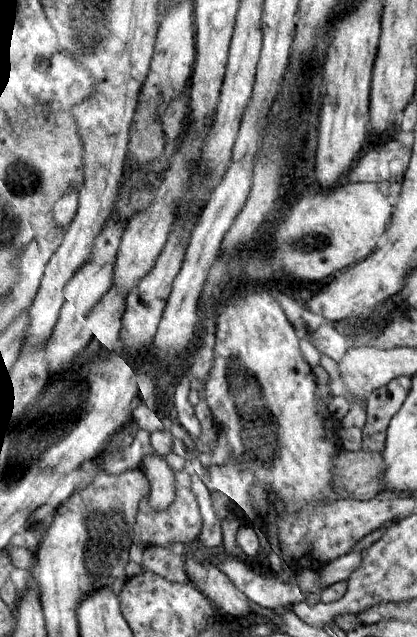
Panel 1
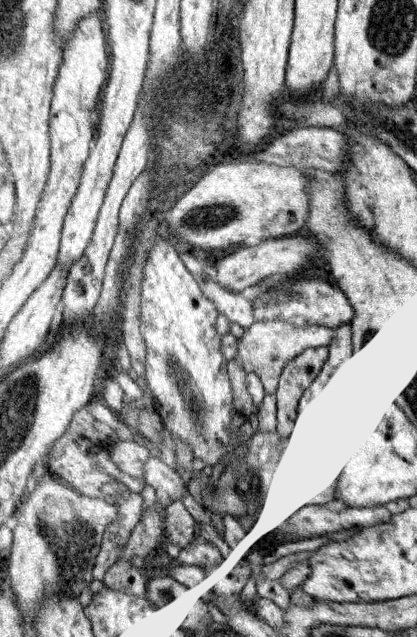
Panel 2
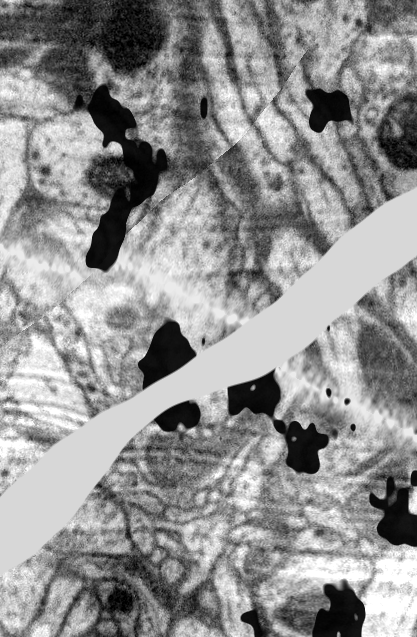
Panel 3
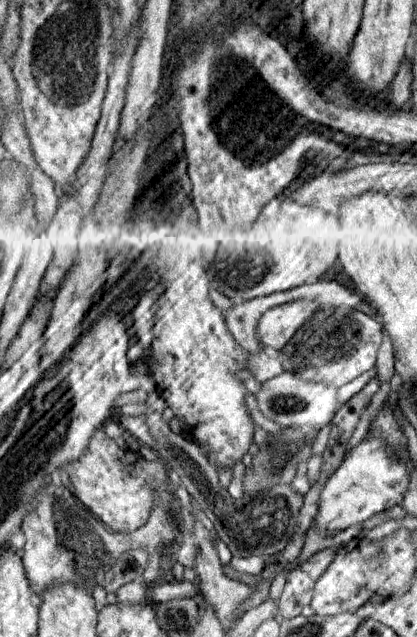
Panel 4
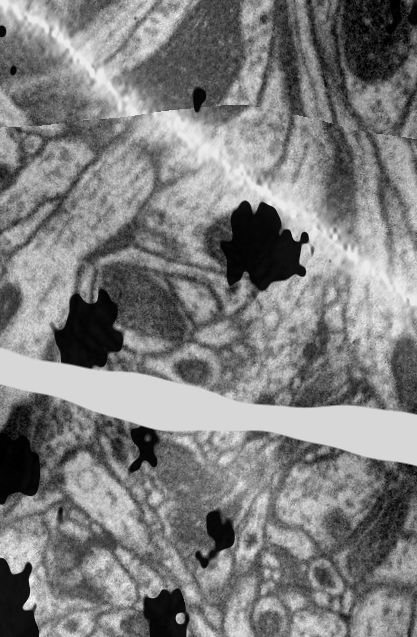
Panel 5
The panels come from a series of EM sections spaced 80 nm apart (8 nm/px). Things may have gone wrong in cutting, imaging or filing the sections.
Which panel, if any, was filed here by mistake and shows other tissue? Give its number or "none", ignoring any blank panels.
none

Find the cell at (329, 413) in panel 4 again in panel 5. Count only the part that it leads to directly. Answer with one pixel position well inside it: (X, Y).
(195, 367)

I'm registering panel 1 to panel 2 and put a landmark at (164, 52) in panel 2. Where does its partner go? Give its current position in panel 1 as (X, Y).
(246, 45)

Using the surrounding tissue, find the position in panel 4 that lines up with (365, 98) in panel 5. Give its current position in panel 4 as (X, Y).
(75, 130)

